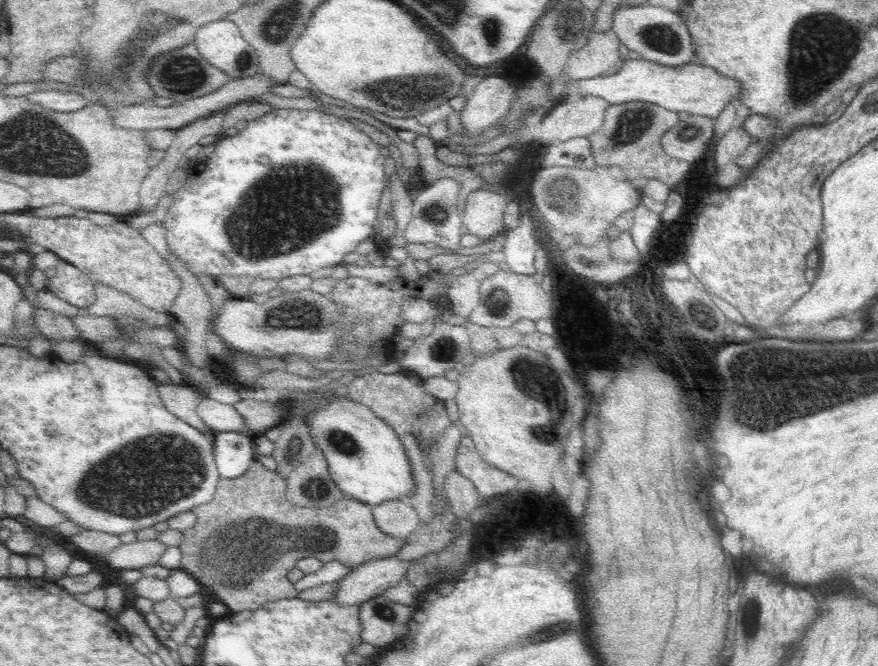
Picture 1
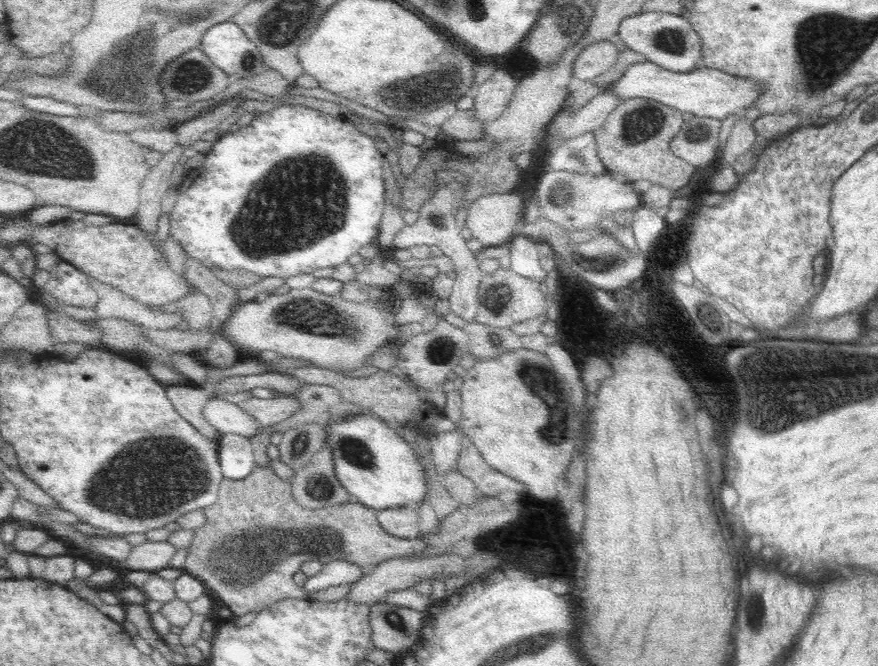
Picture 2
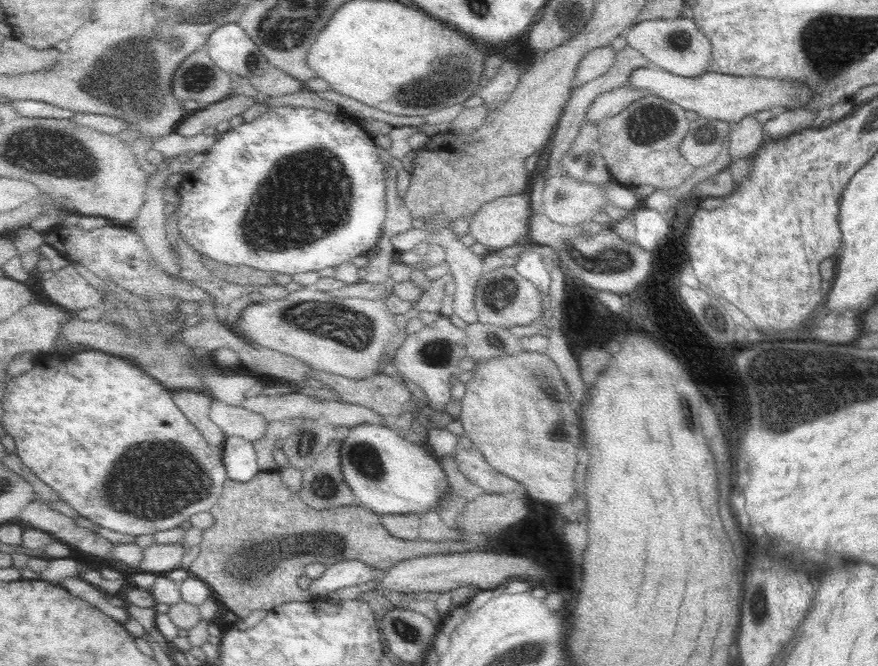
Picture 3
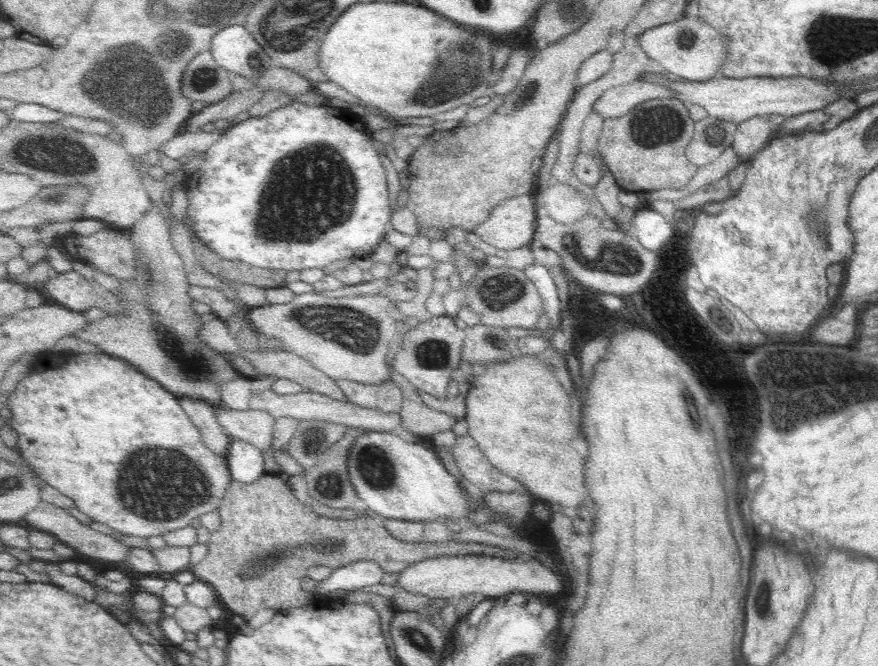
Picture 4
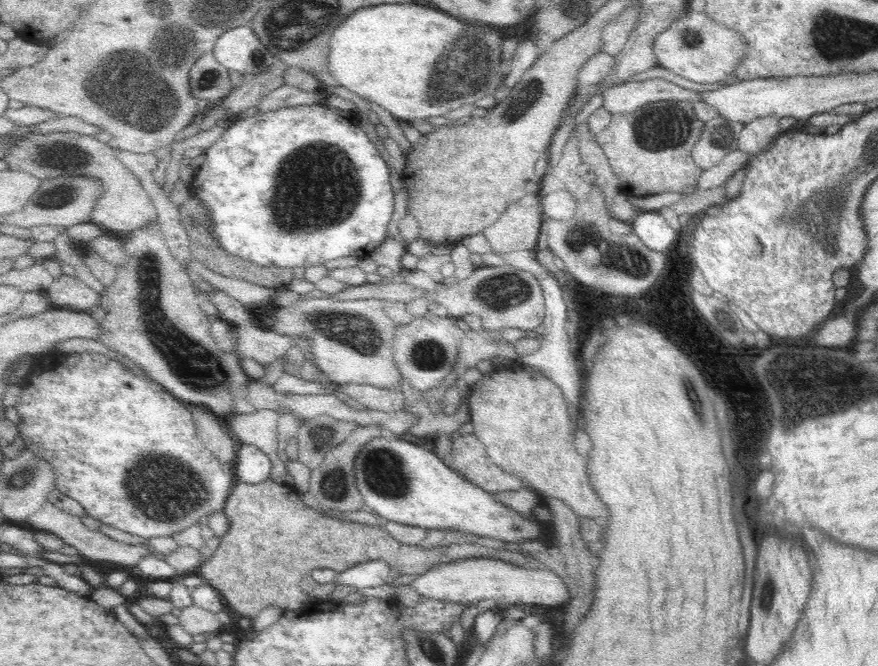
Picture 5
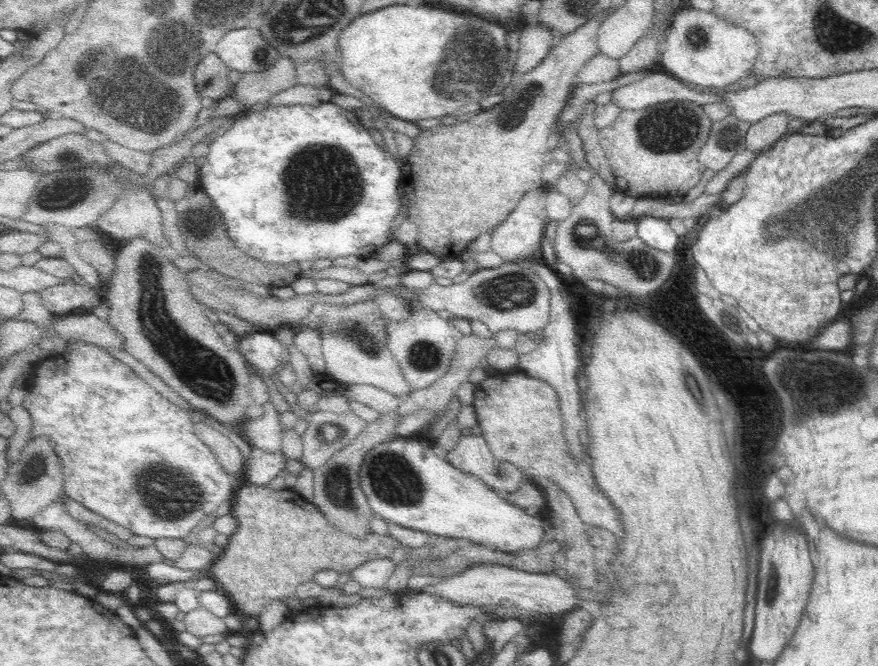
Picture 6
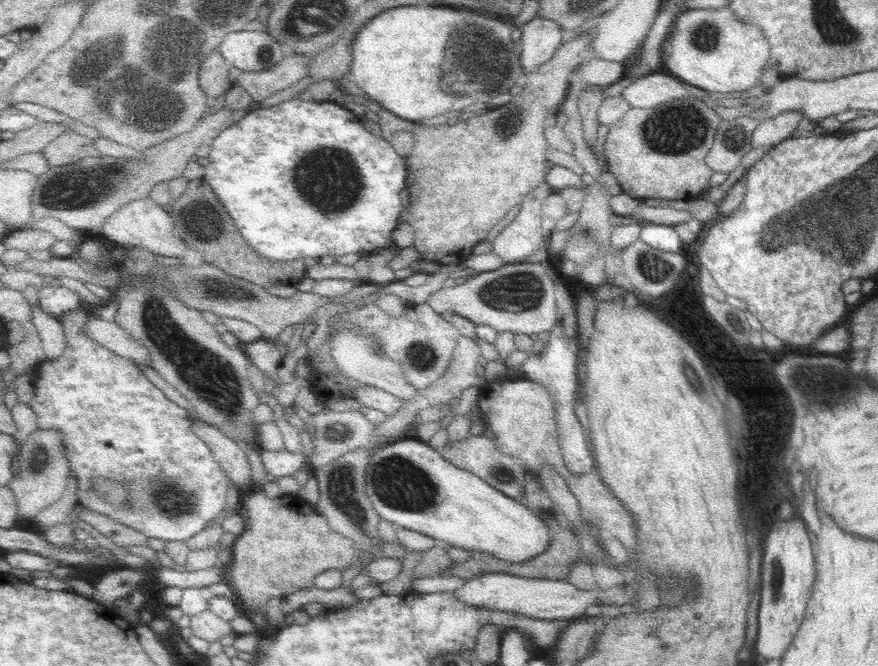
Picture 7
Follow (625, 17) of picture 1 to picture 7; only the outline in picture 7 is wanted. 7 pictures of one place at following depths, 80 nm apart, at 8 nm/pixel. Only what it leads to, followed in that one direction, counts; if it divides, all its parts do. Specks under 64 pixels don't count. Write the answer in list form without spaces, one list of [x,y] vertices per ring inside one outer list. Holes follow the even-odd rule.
[[[728,8],[688,10],[677,15],[662,64],[680,81],[710,92],[742,92],[758,85],[770,55],[770,46],[760,28],[740,22]]]

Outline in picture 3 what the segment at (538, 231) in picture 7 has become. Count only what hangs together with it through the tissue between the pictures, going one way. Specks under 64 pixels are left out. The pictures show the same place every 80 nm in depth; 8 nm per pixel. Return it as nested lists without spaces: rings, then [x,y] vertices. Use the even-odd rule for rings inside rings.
[[[524,193],[510,194],[492,198],[490,202],[484,202],[468,220],[469,233],[480,244],[487,248],[500,249],[512,246],[528,237],[528,220],[530,220],[530,196]]]

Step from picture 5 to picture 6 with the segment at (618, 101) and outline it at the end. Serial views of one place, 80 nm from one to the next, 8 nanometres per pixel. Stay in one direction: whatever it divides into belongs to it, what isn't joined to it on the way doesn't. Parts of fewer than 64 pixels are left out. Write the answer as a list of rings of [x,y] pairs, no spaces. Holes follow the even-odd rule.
[[[656,70],[642,80],[612,90],[609,102],[622,110],[638,110],[669,100],[692,101],[699,105],[712,104],[718,102],[716,96],[716,93],[702,93],[684,87],[677,77],[670,77]]]

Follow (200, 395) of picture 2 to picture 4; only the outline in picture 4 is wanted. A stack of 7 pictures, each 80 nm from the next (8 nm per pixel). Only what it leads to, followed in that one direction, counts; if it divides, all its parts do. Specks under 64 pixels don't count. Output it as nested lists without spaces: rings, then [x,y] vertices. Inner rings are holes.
[[[189,396],[178,397],[178,403],[188,418],[196,425],[205,445],[221,455],[223,458],[228,452],[230,437],[214,417],[213,405],[201,398],[190,398]]]

